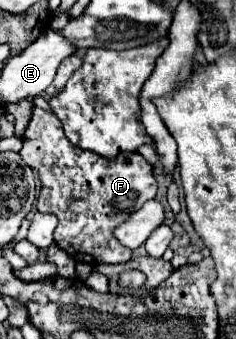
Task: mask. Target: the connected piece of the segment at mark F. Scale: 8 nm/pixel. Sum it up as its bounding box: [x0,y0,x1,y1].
[19,107,157,263]

